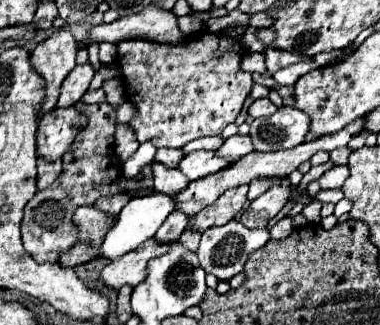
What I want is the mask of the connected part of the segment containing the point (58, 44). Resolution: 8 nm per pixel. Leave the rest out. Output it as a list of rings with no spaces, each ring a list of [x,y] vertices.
[[[67,29],[55,31],[31,53],[31,67],[45,79],[45,99],[41,103],[41,109],[37,111],[37,117],[57,107],[59,87],[67,73],[75,67],[75,53],[77,41]]]

